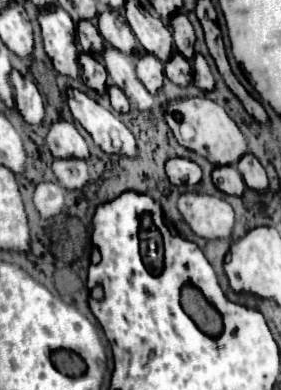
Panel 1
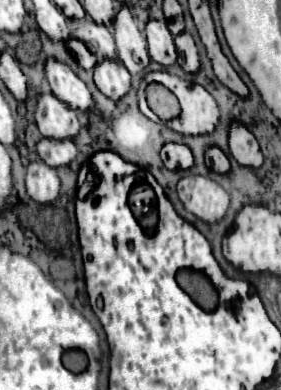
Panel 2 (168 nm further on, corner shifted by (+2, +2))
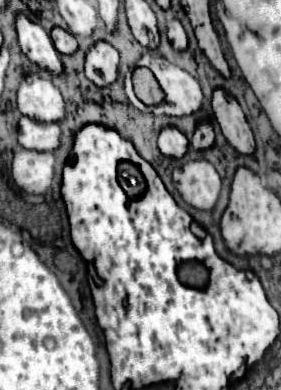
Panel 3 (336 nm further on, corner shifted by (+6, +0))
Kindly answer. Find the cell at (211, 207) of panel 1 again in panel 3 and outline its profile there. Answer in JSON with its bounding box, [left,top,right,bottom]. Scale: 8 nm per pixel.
[173,161,221,211]

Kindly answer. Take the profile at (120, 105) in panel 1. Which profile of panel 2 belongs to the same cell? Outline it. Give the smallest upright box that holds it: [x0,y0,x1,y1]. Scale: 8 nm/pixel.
[93,59,131,99]

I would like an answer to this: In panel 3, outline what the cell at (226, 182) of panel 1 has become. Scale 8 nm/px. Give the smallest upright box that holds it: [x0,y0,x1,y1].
[191,123,215,151]

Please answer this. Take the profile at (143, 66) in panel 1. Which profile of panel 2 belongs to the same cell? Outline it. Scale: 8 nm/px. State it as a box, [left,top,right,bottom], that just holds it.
[111,3,149,75]

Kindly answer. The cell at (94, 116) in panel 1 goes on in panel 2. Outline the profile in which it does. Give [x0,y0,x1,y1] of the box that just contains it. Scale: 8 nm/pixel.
[45,57,99,113]

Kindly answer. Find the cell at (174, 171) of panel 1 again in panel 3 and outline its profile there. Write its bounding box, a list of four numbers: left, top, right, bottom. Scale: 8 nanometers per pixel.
[159,127,189,159]

